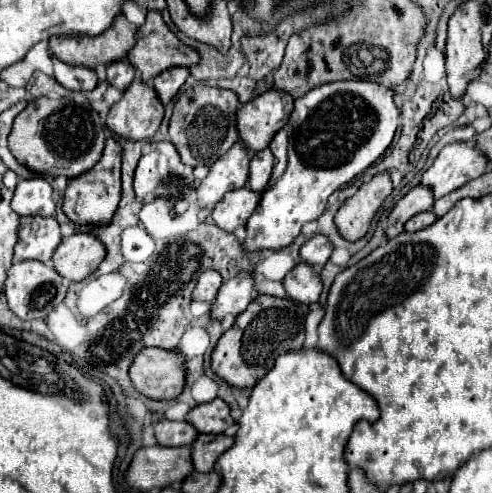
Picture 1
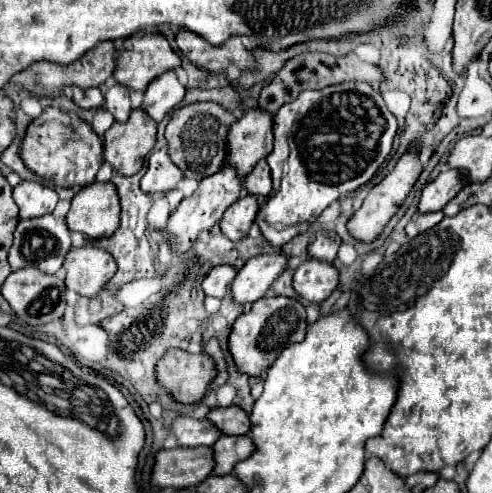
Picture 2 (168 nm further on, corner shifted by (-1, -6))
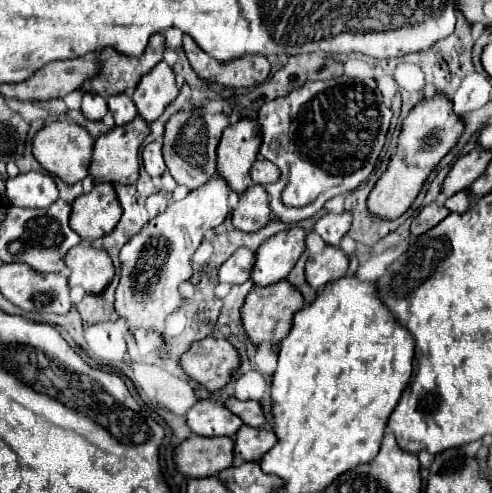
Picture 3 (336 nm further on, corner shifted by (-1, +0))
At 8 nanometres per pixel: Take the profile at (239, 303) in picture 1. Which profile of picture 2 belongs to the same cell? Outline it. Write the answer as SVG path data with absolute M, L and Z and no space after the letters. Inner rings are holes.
M284 252L260 254L248 260L232 284L232 298L240 304L252 304L264 298L266 290L286 270L286 266L288 254Z

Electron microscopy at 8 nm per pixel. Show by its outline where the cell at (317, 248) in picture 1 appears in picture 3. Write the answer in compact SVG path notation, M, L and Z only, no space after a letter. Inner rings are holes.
M322 214L314 224L314 232L322 236L322 240L330 246L340 246L342 236L348 232L352 216L344 214Z

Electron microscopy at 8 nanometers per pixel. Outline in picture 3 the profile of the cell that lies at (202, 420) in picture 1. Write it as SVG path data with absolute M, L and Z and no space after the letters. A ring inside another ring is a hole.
M226 400L224 406L228 406L228 410L232 410L232 414L236 414L246 426L252 426L252 428L258 428L264 424L264 414L262 414L262 408L256 400Z

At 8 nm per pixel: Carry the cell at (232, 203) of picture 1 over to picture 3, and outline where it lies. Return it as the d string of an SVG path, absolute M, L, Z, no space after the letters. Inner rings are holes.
M250 186L246 192L240 194L238 206L232 212L234 228L242 232L256 232L268 220L270 220L270 208L268 208L268 194L264 186Z

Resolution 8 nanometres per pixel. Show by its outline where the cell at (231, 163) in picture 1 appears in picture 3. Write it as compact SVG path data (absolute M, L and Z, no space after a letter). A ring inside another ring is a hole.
M216 174L204 186L192 190L186 198L170 202L168 208L152 218L146 228L142 228L122 250L120 250L120 284L116 288L116 312L128 318L130 332L136 328L152 328L156 332L164 330L164 318L182 304L178 294L178 284L192 276L190 256L200 246L204 232L216 228L224 222L230 212L228 206L230 188L226 180Z

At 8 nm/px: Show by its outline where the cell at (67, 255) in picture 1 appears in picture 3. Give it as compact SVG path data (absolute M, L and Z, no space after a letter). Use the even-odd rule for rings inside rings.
M78 244L64 262L70 268L70 286L82 286L88 294L102 292L114 278L114 264L104 248Z

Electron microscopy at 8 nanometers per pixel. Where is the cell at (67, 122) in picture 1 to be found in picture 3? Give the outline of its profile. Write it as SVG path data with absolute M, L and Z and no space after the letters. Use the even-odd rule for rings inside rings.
M54 120L46 122L42 130L36 132L32 138L32 154L40 162L44 170L48 170L52 176L60 178L66 184L82 182L88 176L88 168L92 162L92 150L94 150L94 138L88 134L86 128L74 122L66 120Z

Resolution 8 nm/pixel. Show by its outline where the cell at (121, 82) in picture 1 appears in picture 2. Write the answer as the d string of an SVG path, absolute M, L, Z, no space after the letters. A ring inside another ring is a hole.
M118 84L110 86L106 90L106 94L104 94L104 106L114 116L116 122L126 122L128 116L130 116L130 112L132 112L128 88L120 88Z

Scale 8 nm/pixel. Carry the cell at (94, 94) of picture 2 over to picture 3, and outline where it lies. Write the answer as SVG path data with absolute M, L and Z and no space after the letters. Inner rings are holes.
M84 92L84 98L82 98L82 114L88 118L88 120L102 120L104 114L106 114L108 106L106 106L106 100L100 98L98 94L92 94L92 92Z

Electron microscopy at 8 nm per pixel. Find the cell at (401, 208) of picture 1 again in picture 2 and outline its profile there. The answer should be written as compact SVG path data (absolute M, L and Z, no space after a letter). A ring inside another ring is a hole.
M450 168L446 172L442 172L434 182L430 182L422 190L418 212L438 212L438 210L442 210L452 198L456 198L456 194L466 184L468 184L468 176L464 178L464 174L460 170Z

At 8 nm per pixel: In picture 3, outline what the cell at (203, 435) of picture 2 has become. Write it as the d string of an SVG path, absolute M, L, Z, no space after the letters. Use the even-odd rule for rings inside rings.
M200 400L188 410L186 424L198 436L234 436L242 420L222 404Z

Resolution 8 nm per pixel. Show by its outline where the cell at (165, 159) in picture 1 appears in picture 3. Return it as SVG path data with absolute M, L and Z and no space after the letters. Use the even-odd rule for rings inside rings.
M152 142L142 152L144 168L152 178L160 178L166 172L166 162L162 158L162 142Z

